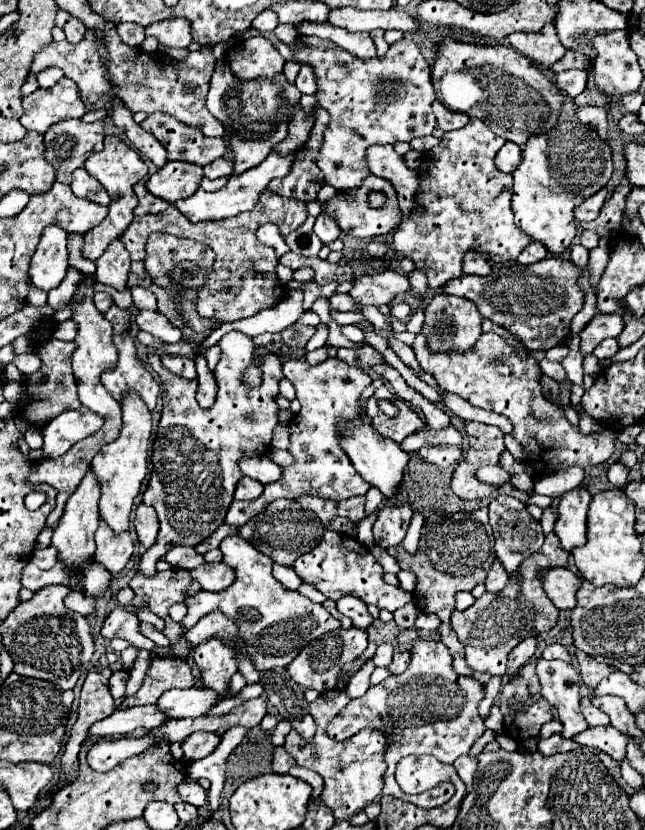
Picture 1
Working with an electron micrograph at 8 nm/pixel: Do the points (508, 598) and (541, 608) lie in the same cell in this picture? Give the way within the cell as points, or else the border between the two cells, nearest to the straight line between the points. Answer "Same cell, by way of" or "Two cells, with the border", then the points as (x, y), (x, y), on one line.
Same cell, by way of (525, 603)

